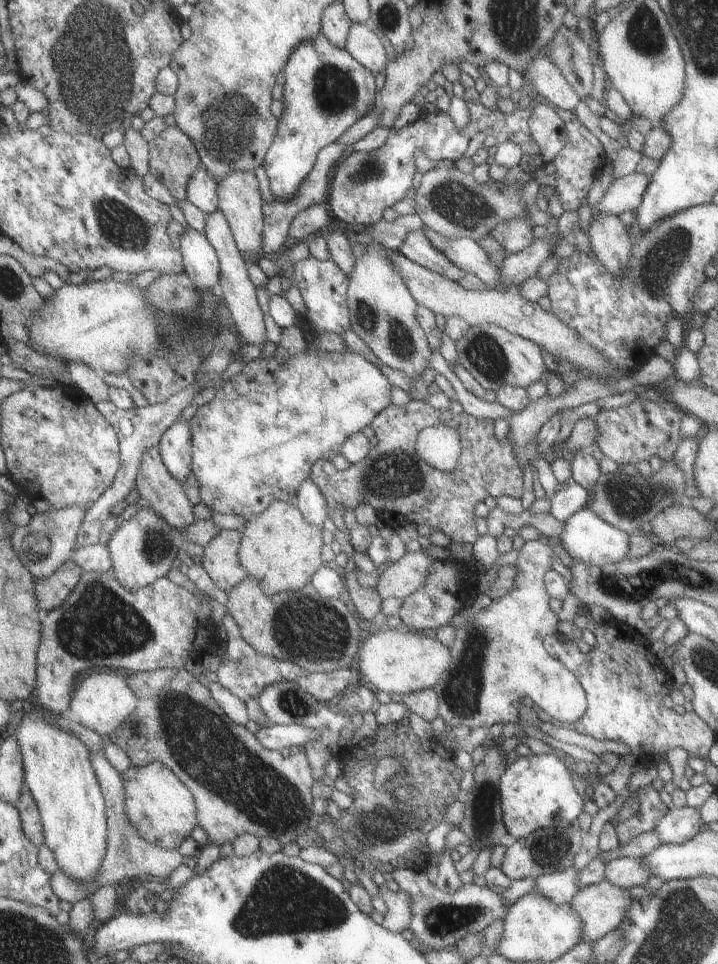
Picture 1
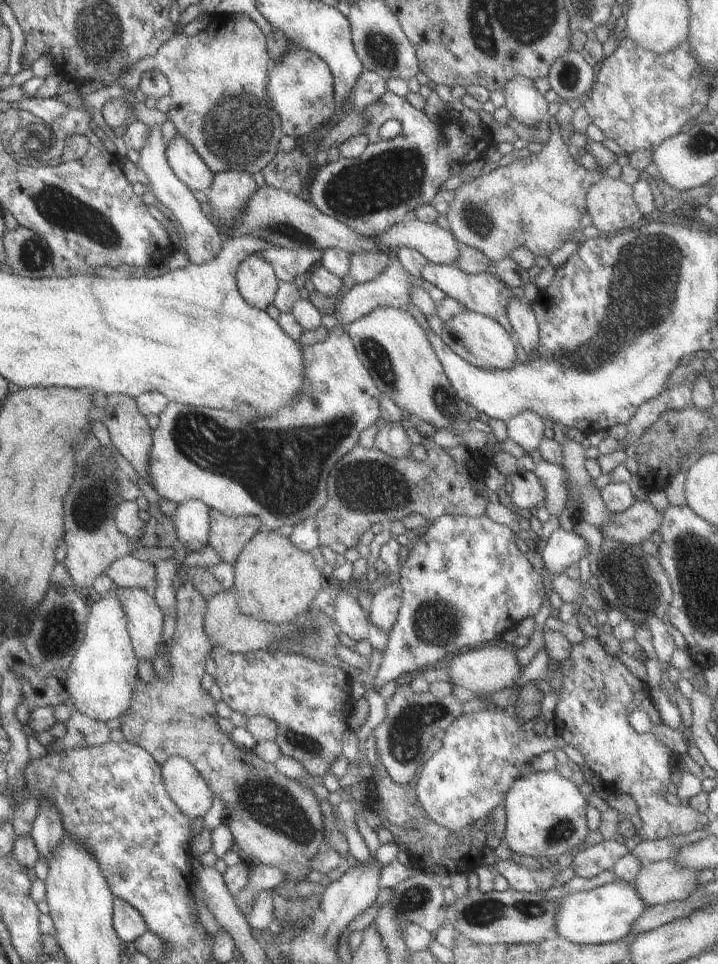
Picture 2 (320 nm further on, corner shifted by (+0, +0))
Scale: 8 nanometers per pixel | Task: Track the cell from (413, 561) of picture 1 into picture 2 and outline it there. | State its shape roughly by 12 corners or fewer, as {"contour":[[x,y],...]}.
{"contour":[[398,584],[380,586],[368,621],[389,632],[400,605]]}

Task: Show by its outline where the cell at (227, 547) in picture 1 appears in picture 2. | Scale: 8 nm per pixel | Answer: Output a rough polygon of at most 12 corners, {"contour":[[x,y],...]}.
{"contour":[[208,510],[208,545],[231,566],[262,524]]}

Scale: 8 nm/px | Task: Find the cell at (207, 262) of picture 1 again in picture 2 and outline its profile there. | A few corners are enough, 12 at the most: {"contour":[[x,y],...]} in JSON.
{"contour":[[160,125],[149,129],[135,166],[177,220],[191,263],[211,260],[222,236],[199,196],[171,172]]}

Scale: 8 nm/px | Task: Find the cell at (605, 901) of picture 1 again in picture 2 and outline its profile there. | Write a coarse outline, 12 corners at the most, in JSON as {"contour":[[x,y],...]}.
{"contour":[[645,863],[632,878],[648,906],[686,899],[698,870]]}

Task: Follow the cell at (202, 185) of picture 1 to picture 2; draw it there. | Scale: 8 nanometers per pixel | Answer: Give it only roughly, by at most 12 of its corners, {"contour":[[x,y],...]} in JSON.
{"contour":[[175,133],[164,146],[171,172],[204,195],[213,173]]}

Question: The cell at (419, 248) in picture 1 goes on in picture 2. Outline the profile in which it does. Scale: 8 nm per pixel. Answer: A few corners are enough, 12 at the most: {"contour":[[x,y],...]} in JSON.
{"contour":[[425,262],[420,278],[511,334],[506,315],[521,294],[491,273]]}

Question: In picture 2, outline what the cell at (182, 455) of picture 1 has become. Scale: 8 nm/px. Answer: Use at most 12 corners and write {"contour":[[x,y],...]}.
{"contour":[[195,499],[172,512],[176,541],[188,552],[208,544],[208,506]]}

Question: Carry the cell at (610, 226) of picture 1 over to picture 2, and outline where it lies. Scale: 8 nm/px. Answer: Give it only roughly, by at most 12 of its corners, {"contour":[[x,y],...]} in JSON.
{"contour":[[594,181],[584,198],[599,234],[640,223],[632,185]]}

